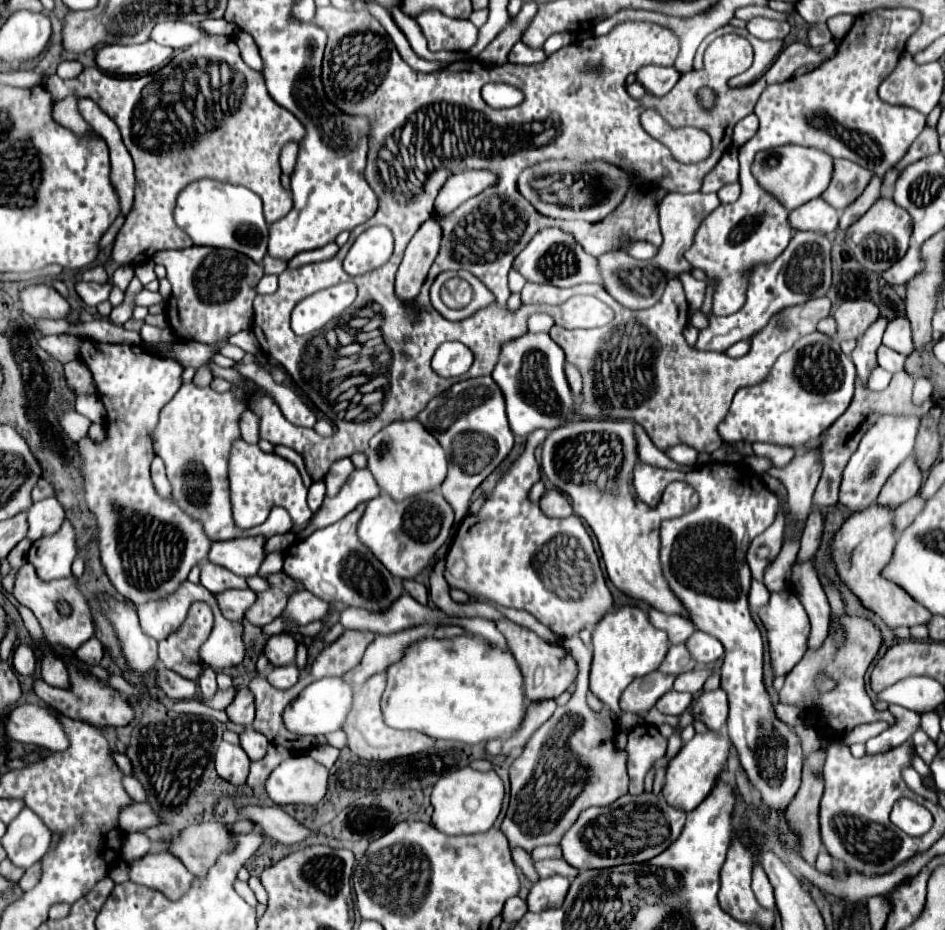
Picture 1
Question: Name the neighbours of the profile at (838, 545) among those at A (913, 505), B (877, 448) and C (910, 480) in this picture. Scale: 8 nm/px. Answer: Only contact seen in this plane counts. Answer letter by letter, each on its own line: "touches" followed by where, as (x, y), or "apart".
A: touches (893, 524)
B: touches (864, 509)
C: touches (885, 507)

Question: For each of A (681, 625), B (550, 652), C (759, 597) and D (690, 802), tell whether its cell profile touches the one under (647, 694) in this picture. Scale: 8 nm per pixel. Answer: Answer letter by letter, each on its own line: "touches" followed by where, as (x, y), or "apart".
A: apart
B: apart
C: apart
D: apart

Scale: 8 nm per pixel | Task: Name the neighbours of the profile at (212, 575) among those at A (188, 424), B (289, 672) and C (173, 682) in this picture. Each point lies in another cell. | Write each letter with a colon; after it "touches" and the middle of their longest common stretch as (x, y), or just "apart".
A: apart
B: apart
C: apart

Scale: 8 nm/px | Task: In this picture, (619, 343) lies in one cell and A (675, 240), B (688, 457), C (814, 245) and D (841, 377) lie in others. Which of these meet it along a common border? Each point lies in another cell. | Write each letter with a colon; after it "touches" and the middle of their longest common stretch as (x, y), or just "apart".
A: touches (621, 303)
B: touches (684, 443)
C: touches (786, 307)
D: touches (757, 383)

